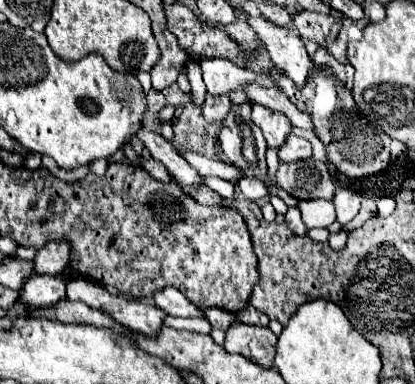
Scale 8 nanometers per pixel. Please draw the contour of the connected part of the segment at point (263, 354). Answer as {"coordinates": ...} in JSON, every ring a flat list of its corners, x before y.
{"coordinates":[[231,323,225,331,225,351,239,353,263,367,273,367,277,337,269,327]]}

